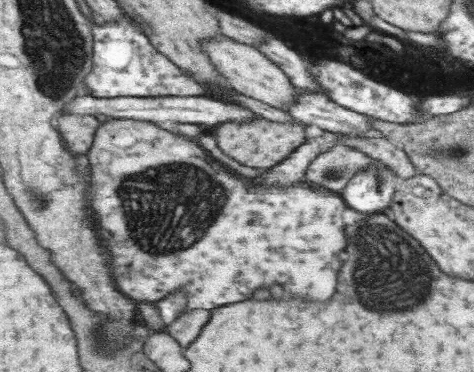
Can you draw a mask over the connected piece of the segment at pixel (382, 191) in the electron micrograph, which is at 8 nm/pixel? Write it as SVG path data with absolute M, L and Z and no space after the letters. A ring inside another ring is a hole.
M374 162L367 169L357 171L357 174L344 186L343 193L338 194L345 201L347 208L359 214L359 217L381 213L390 207L391 198L396 189L399 179L393 171L389 171L383 163Z

